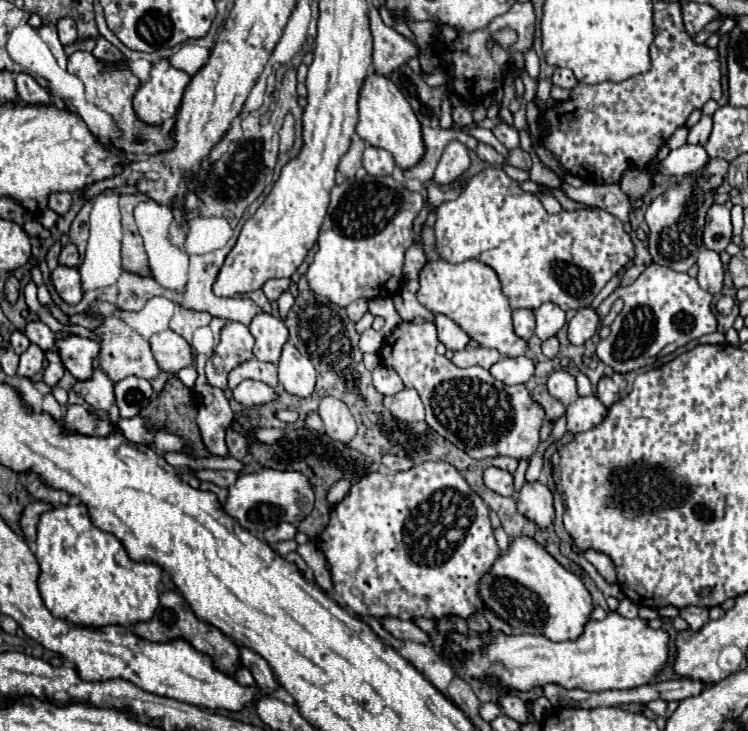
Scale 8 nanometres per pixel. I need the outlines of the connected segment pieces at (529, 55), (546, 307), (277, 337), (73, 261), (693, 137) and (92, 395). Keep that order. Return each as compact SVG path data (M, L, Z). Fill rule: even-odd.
M529 50L525 52L525 69L529 76L535 81L538 81L538 76L540 73L540 58L534 50Z
M541 304L541 308L535 312L537 318L537 326L535 326L535 334L541 340L549 340L553 336L557 336L557 332L565 326L565 312L557 306L557 304Z
M261 312L253 318L249 330L255 338L255 348L253 348L255 358L261 362L277 364L283 346L289 340L289 330L285 328L285 324L277 316Z
M67 244L61 254L59 254L59 264L61 266L71 266L75 268L79 264L79 254L77 254L77 248L73 244Z
M701 116L701 120L689 130L689 138L687 142L689 144L705 144L709 134L711 134L711 128L713 128L713 118L711 116Z
M97 368L93 372L91 380L77 382L75 392L85 398L85 402L95 410L95 412L111 412L115 406L115 394L113 394L113 382Z

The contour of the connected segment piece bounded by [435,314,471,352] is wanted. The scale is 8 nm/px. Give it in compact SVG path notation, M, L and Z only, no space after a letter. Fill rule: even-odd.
M437 314L435 326L437 326L439 340L447 346L447 350L451 350L451 352L461 352L461 350L467 348L467 344L469 344L471 338L469 338L467 332L463 332L451 318L447 318L447 316L443 316L443 314Z

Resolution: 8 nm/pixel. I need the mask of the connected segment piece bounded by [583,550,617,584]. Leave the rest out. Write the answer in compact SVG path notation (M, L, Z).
M587 550L583 556L597 568L597 572L599 572L609 584L615 584L615 582L617 582L615 566L613 566L613 560L609 560L609 556L605 556L605 554L601 554L601 552L595 552L595 550Z

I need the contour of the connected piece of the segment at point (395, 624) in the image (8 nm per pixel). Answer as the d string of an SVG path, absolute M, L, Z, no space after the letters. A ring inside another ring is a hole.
M389 616L381 618L379 622L397 640L413 640L413 642L423 642L423 644L429 640L427 634L423 630L419 630L413 622L405 622L399 618L389 618Z

